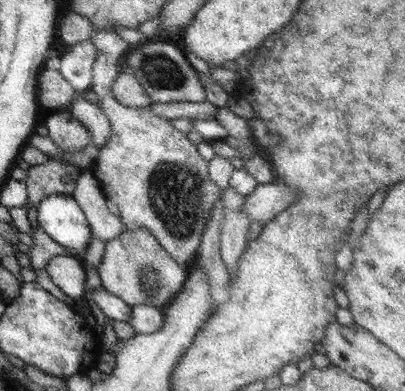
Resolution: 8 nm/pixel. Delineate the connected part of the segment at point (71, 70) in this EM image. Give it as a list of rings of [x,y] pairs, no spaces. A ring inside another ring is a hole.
[[[91,40],[79,42],[71,45],[69,52],[60,59],[58,71],[77,92],[85,91],[92,84],[92,70],[96,58],[97,49]]]

